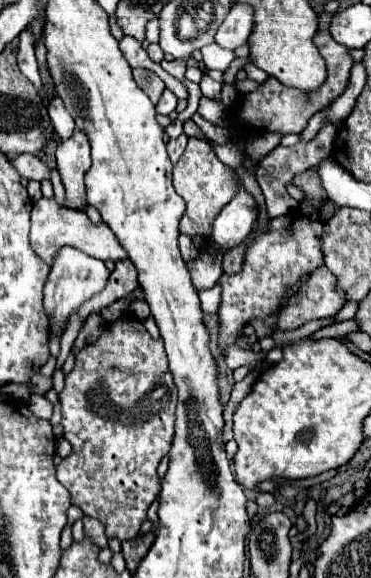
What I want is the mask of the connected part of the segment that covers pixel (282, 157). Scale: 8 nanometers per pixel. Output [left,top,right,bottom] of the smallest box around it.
[255,121,337,219]

